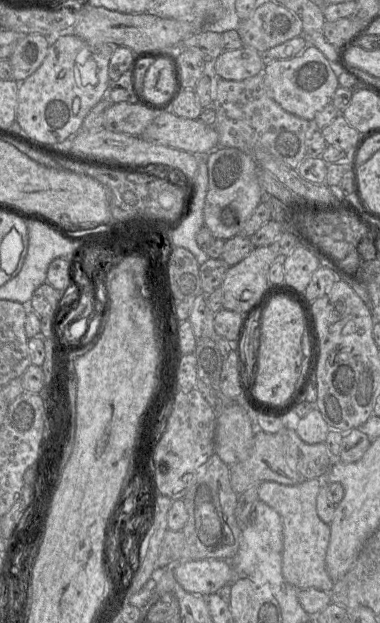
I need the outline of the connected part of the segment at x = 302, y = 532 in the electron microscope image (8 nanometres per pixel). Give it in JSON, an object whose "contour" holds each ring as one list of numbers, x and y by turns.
{"contour":[[322,479,305,480,297,485,283,485,274,481,264,481,258,487,258,499,273,508,281,517,283,526,282,575,296,589,315,588,331,592,335,582,326,568,326,553,330,541,330,524,318,516,316,499]]}

